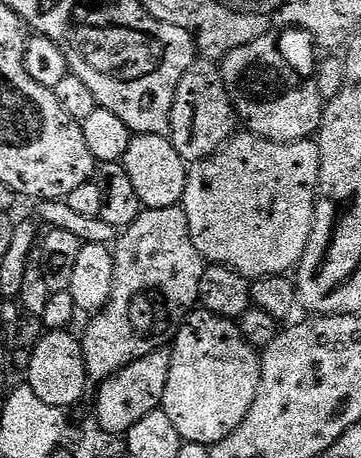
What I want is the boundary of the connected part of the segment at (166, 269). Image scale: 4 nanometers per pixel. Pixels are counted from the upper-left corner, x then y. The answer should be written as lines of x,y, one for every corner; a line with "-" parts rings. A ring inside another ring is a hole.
179,207
144,208
138,219
122,230
121,236
114,242
113,256
115,266
111,279
111,291
107,294
105,304
94,314
96,317
88,323
83,337
81,335
86,376
91,379
96,377
96,382
99,383
104,382
114,373
122,371
125,366
141,359
142,356
149,355
172,336
173,330
199,300
199,283
205,268
203,258
199,256
199,252
191,242
187,216

